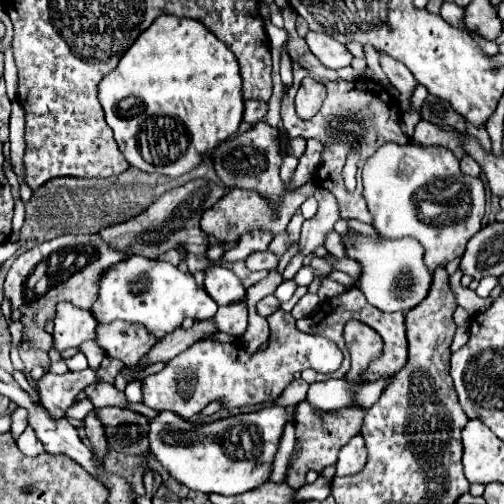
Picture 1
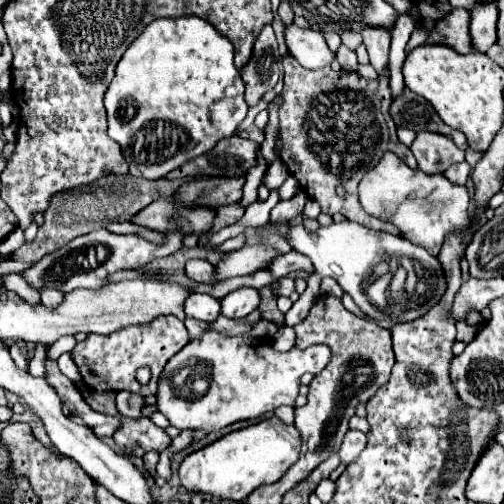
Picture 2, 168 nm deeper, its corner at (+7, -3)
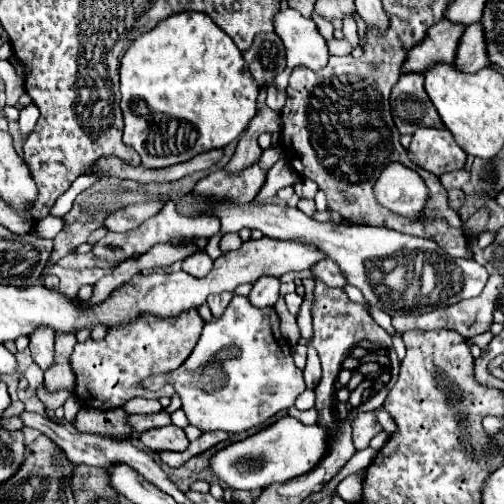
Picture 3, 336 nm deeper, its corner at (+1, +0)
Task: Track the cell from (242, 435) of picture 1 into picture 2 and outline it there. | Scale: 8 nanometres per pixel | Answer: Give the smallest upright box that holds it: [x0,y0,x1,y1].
[180,417,300,501]

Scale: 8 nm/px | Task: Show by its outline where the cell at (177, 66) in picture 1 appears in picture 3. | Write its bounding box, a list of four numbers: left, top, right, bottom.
[120,12,258,168]

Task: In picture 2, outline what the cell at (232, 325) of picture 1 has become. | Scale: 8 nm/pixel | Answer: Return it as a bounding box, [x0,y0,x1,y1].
[222,287,260,319]

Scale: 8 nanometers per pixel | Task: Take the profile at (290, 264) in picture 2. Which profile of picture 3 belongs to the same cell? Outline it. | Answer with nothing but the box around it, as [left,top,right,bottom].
[310,260,346,288]

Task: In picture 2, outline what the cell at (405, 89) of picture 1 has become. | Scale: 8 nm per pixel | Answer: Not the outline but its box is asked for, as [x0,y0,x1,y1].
[362,27,390,73]

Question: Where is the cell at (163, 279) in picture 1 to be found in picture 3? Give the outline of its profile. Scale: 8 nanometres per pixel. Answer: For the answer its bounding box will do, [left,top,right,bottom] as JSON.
[206,292,232,318]

